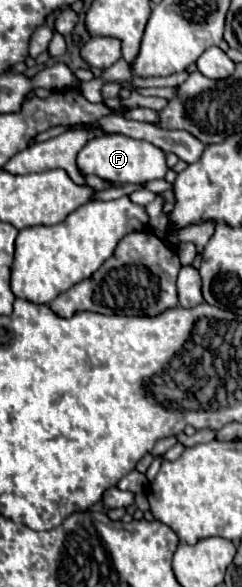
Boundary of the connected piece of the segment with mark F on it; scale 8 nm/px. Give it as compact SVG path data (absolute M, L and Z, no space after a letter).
M102 135L90 139L78 153L78 169L82 175L98 175L106 181L120 183L146 183L164 179L168 173L166 153L148 141L138 141L126 135Z

